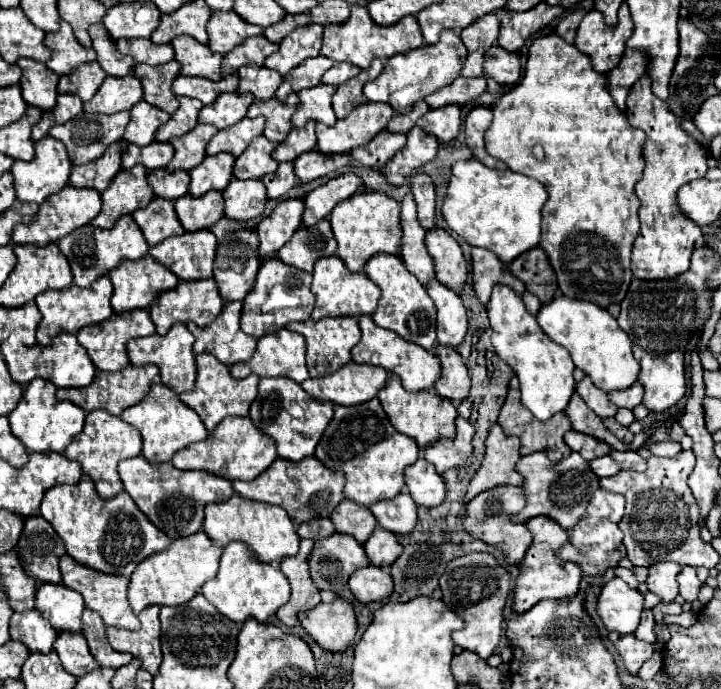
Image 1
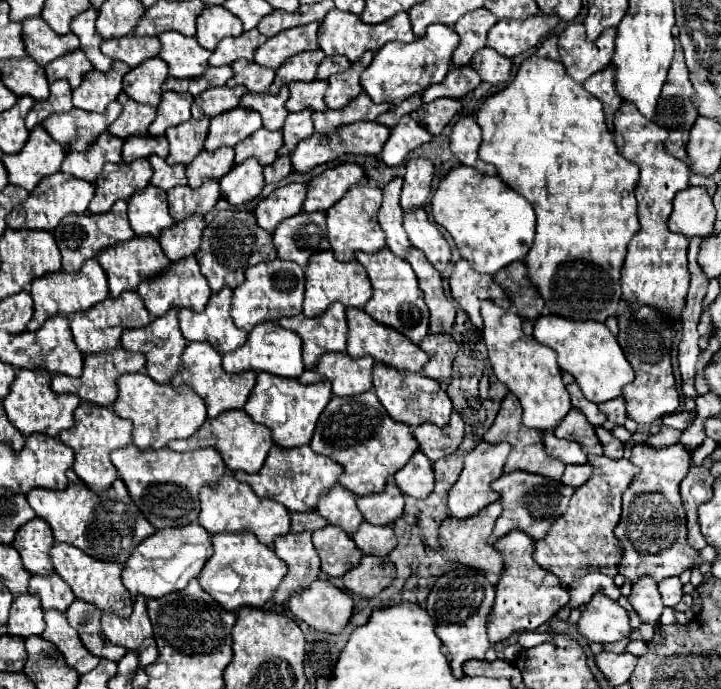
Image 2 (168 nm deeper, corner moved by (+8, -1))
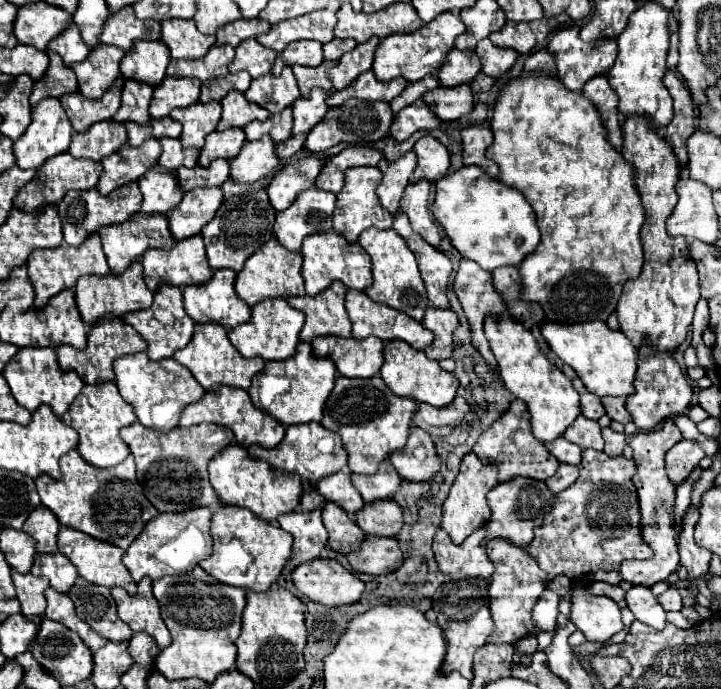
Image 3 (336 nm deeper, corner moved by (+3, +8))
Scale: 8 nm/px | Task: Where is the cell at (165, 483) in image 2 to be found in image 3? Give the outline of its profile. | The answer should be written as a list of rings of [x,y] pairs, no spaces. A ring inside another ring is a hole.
[[[136,421],[128,427],[122,427],[120,435],[128,443],[130,453],[136,459],[138,481],[142,483],[146,497],[158,511],[166,513],[218,505],[218,495],[214,495],[214,489],[208,483],[208,463],[218,451],[234,443],[234,433],[228,427],[216,423],[200,423],[194,427],[176,427],[170,433],[160,433],[142,427]]]

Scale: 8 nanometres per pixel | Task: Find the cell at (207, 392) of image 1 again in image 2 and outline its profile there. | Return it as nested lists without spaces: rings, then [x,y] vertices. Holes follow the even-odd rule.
[[[187,344],[183,356],[181,356],[181,372],[171,380],[173,388],[189,386],[199,394],[207,406],[207,418],[217,418],[221,412],[227,410],[241,410],[249,398],[249,392],[255,386],[255,372],[243,372],[243,374],[227,374],[221,368],[221,354],[215,352],[209,344]]]

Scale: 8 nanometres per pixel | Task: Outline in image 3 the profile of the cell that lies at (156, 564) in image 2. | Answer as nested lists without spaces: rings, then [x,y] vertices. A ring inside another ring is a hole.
[[[198,507],[198,511],[182,511],[182,515],[158,515],[146,523],[142,533],[124,553],[124,565],[138,583],[142,577],[160,579],[166,575],[182,575],[192,571],[202,559],[210,557],[212,537],[210,537],[210,517],[208,507]]]

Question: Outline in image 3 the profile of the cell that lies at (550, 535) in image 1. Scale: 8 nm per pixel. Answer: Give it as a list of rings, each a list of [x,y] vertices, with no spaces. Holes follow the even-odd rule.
[[[502,539],[490,541],[486,545],[486,551],[490,555],[490,561],[494,563],[494,575],[488,585],[488,601],[494,631],[488,643],[516,643],[514,639],[522,639],[534,629],[532,607],[546,589],[546,573],[522,547],[514,547]]]

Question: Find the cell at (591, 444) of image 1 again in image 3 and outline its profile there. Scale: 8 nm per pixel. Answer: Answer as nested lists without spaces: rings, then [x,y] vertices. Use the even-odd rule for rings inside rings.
[[[558,437],[556,441],[550,441],[546,443],[546,449],[560,461],[560,463],[566,463],[566,465],[578,465],[580,463],[580,455],[582,455],[582,449],[570,441],[566,441],[564,437]]]

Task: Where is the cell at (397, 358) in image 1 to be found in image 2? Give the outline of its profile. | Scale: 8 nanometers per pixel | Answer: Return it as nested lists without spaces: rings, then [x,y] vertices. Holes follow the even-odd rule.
[[[347,308],[347,324],[349,324],[349,340],[347,340],[347,354],[351,358],[371,356],[375,362],[397,368],[399,372],[421,372],[423,366],[429,362],[429,356],[421,352],[417,344],[409,338],[401,336],[397,330],[377,324],[371,316],[367,316],[361,308]]]

